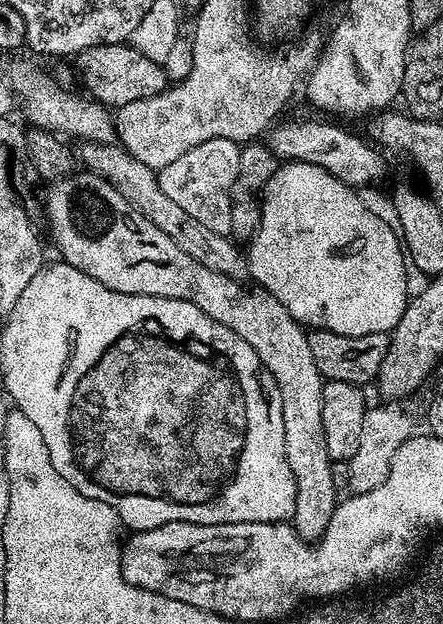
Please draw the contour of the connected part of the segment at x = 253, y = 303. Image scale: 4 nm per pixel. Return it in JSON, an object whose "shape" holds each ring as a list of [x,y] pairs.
{"shape":[[[81,170],[81,173],[79,172],[60,176],[59,179],[52,181],[46,187],[49,189],[45,192],[45,212],[49,215],[49,232],[53,235],[53,240],[57,243],[58,250],[61,251],[60,259],[66,264],[75,266],[75,270],[79,270],[83,274],[95,278],[95,282],[99,282],[119,294],[158,296],[159,298],[175,298],[183,302],[191,302],[194,309],[203,310],[203,314],[215,318],[215,322],[223,322],[223,326],[227,326],[227,330],[235,330],[235,334],[239,334],[239,338],[243,338],[243,342],[247,342],[247,346],[251,346],[251,350],[255,350],[255,354],[259,354],[259,362],[268,370],[271,378],[275,378],[275,386],[279,386],[279,394],[281,395],[281,405],[283,406],[283,446],[287,454],[287,466],[291,466],[291,474],[295,474],[295,510],[291,517],[291,523],[293,529],[299,534],[299,538],[316,542],[325,533],[327,522],[333,517],[333,512],[339,503],[339,495],[337,496],[337,480],[333,477],[335,464],[327,454],[327,437],[323,435],[323,386],[325,385],[325,380],[319,374],[319,366],[315,366],[315,358],[311,358],[311,346],[309,345],[306,329],[298,320],[291,318],[291,314],[287,314],[283,302],[279,302],[274,296],[270,296],[261,290],[254,290],[252,287],[249,287],[250,289],[244,288],[241,285],[242,281],[240,279],[225,276],[221,272],[211,270],[207,266],[195,262],[195,258],[191,258],[191,254],[183,254],[183,250],[179,250],[179,246],[175,246],[175,242],[171,242],[171,238],[167,238],[167,234],[163,234],[163,230],[159,230],[159,226],[155,226],[155,222],[147,222],[147,218],[143,218],[143,214],[139,214],[139,210],[131,207],[127,202],[127,198],[123,198],[123,194],[119,194],[119,190],[115,190],[115,186],[111,186],[111,182],[104,180],[98,172],[92,170]]]}

